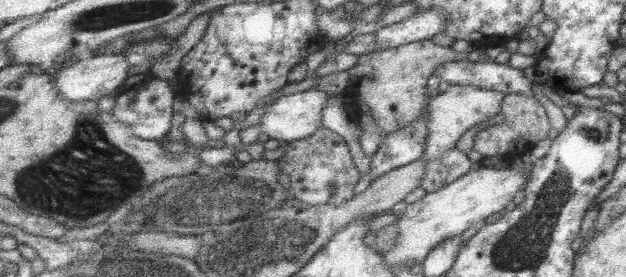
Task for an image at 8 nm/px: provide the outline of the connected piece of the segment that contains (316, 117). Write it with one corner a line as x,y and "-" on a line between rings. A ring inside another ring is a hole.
308,91
280,97
260,120
262,133
279,142
306,139
323,128
323,108
329,92

